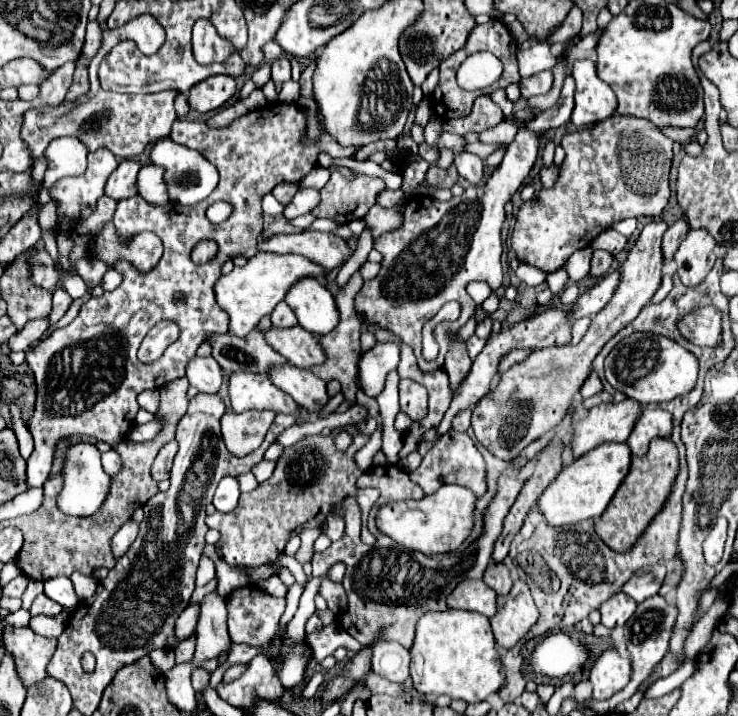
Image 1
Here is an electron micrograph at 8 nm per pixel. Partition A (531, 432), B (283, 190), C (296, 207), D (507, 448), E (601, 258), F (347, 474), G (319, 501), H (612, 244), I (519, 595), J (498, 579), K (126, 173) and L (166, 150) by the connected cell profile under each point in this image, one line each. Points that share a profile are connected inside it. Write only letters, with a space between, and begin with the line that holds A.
A D
B
C
E
F G
H
I
J
K
L

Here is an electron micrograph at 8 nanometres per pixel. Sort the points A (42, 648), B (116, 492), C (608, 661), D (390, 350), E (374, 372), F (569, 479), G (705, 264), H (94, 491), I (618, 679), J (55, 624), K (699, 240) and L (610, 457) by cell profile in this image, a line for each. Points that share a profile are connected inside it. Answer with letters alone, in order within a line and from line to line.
A
B
C I
D E
F L
G K
H
J

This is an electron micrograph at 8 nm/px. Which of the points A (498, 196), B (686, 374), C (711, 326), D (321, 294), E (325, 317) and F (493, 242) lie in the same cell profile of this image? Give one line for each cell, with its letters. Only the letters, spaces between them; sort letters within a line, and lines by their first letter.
A F
B
C
D E

